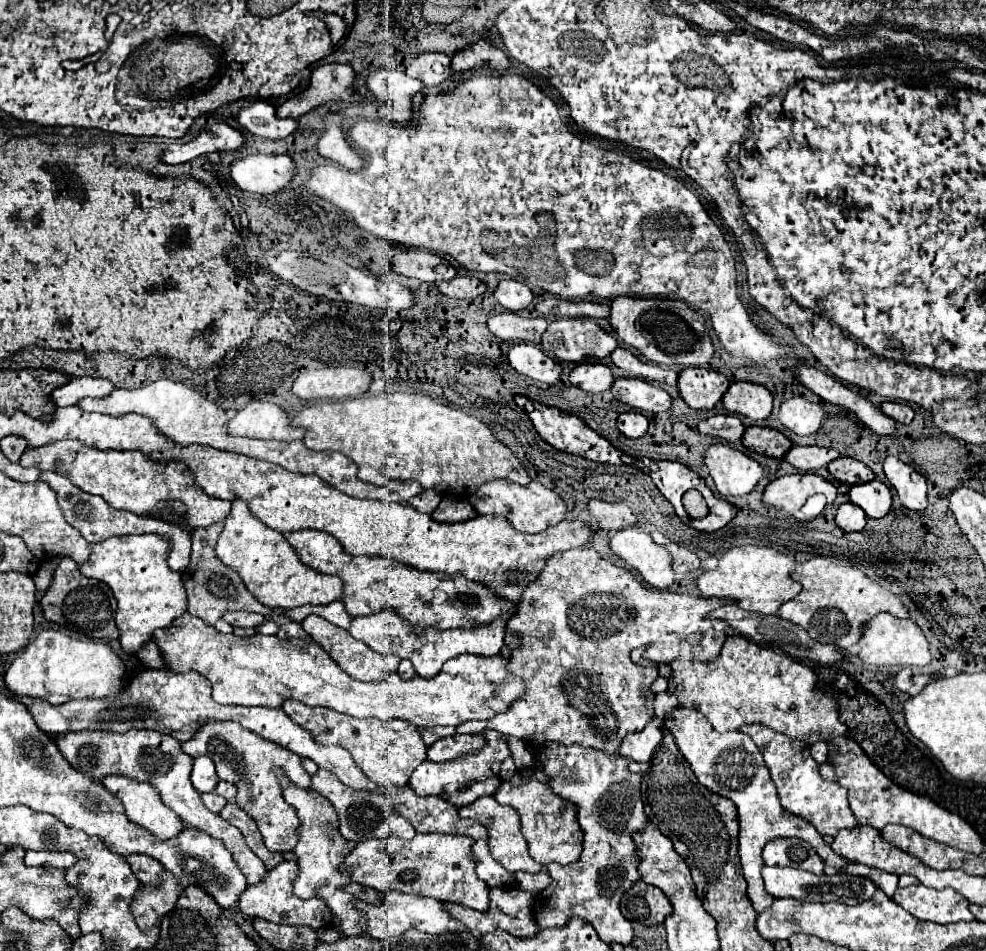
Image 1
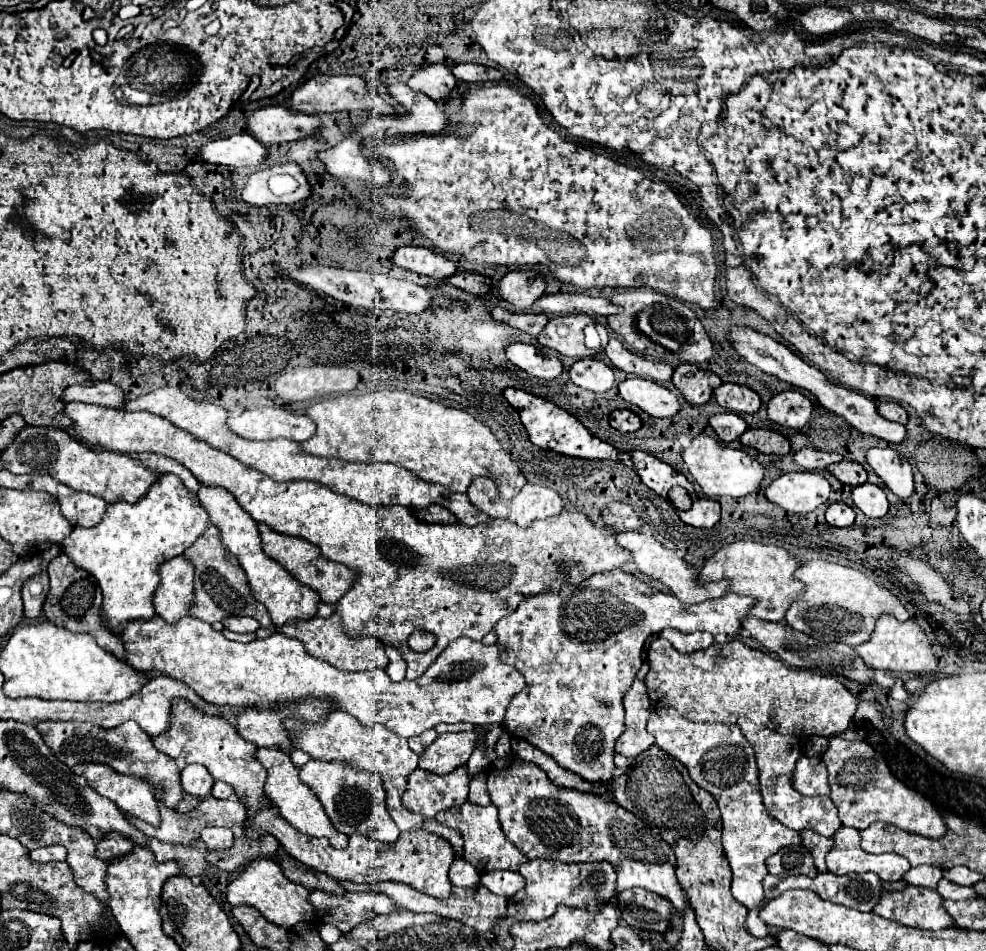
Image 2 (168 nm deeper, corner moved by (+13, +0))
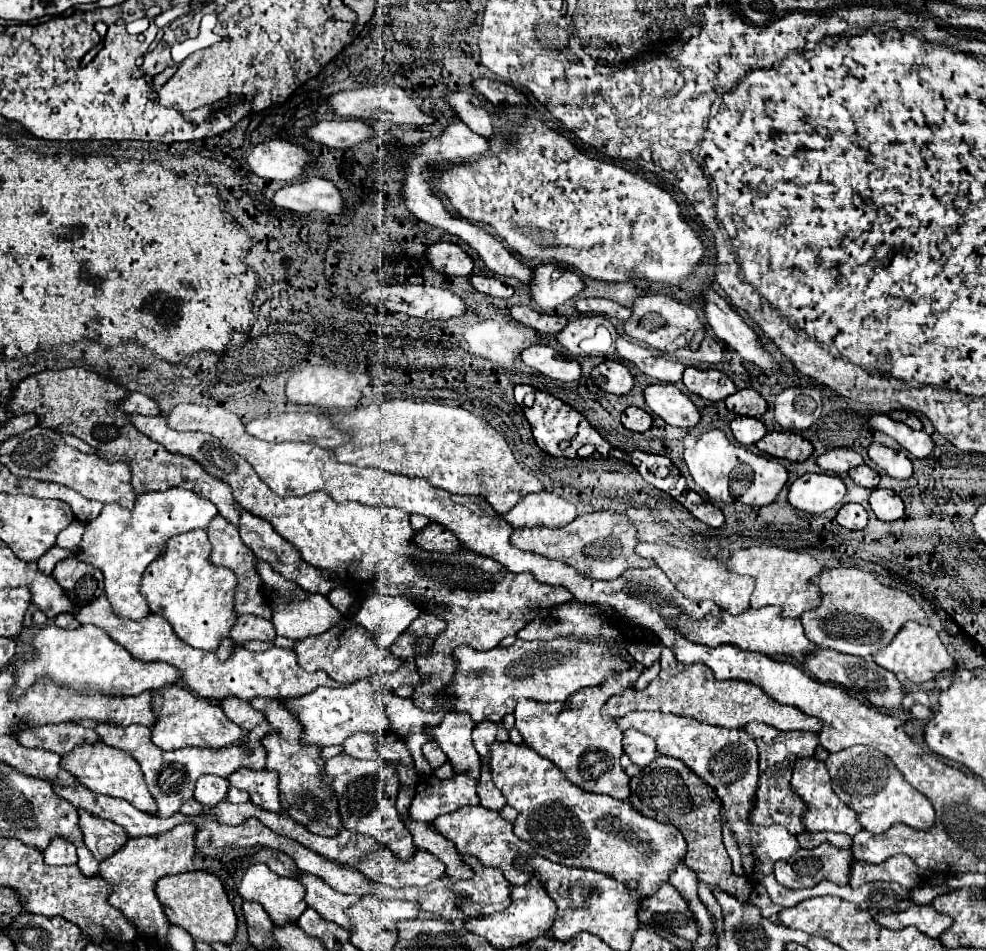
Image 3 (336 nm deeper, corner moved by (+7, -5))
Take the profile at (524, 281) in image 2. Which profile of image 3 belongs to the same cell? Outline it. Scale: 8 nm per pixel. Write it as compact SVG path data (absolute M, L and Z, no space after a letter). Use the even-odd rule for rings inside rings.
M554 263L538 265L534 273L536 277L530 285L530 291L534 301L542 309L554 309L566 303L568 299L574 299L586 287L578 273L574 273L572 269L562 269Z

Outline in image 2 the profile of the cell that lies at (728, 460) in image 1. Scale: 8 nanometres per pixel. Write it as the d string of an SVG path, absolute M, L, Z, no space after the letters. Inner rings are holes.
M700 434L692 440L690 448L686 448L682 452L682 458L690 470L690 474L694 476L694 480L700 484L702 492L708 498L740 498L746 496L750 492L754 492L764 476L764 466L760 462L756 462L752 456L748 456L742 450L734 450L728 446L722 446L718 440Z

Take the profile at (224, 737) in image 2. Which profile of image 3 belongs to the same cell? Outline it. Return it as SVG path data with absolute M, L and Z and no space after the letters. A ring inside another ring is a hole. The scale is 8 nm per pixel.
M170 685L170 687L162 687L158 691L152 691L152 709L156 715L156 725L152 731L152 741L154 745L162 747L164 751L172 751L172 749L182 749L182 747L226 747L232 745L236 741L244 741L248 731L238 727L236 723L232 723L224 711L218 705L208 703L206 699L198 697L196 693L192 693L186 687L178 687L178 685Z

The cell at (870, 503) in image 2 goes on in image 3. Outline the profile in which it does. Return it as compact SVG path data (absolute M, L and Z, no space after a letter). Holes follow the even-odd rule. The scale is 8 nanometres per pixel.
M874 489L870 507L880 521L896 521L904 515L904 501L892 489Z

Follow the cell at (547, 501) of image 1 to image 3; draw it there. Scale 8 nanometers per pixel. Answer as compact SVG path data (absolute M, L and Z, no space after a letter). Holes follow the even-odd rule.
M542 491L542 493L530 493L526 497L522 497L512 511L508 511L506 515L502 515L510 525L514 527L538 527L538 525L544 525L544 527L562 527L570 521L576 519L576 507L562 499L560 495L556 493L548 493L548 491Z

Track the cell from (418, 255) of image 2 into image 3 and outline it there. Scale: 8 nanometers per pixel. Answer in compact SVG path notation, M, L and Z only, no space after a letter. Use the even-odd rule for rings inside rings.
M434 243L428 247L430 265L444 275L470 275L474 269L472 257L456 243Z

